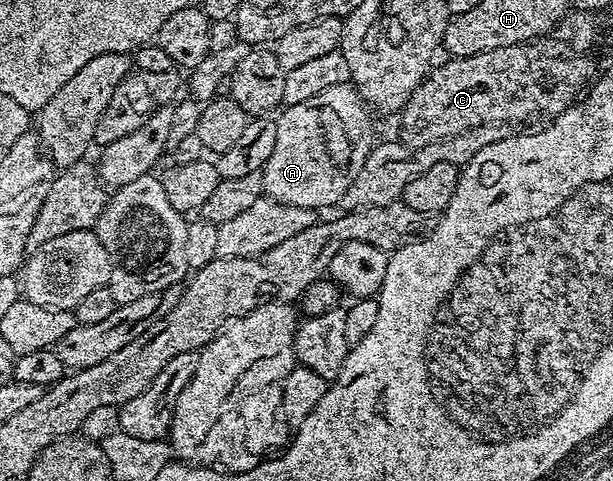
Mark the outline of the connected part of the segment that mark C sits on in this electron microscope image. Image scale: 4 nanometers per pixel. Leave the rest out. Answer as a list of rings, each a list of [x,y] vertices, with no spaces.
[[[512,46],[511,48],[499,48],[495,52],[479,52],[479,56],[467,56],[466,58],[449,58],[441,67],[430,69],[425,79],[411,92],[411,96],[405,101],[405,107],[399,112],[401,118],[401,142],[409,150],[418,150],[427,144],[441,142],[444,138],[454,138],[456,134],[467,133],[469,130],[478,130],[484,126],[504,127],[504,122],[529,122],[532,118],[545,118],[552,120],[573,105],[586,93],[587,87],[594,81],[593,62],[589,56],[573,56],[577,58],[528,58],[525,46]]]

